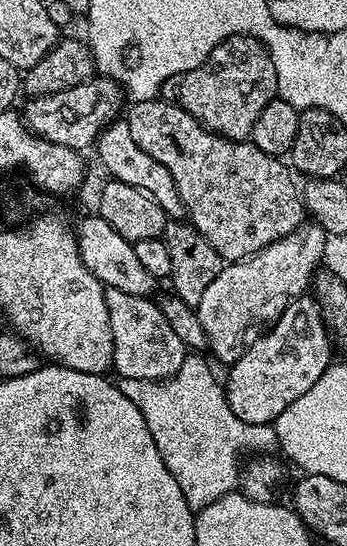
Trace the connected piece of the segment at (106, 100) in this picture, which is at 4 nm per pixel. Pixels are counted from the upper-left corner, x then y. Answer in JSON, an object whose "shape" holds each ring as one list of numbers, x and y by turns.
{"shape":[[90,77,71,89,30,98,25,111,23,110,23,117,34,132,50,143,61,143,64,147,74,149,92,148,103,130,105,114,120,105,121,95,123,96,123,91,116,79]]}

